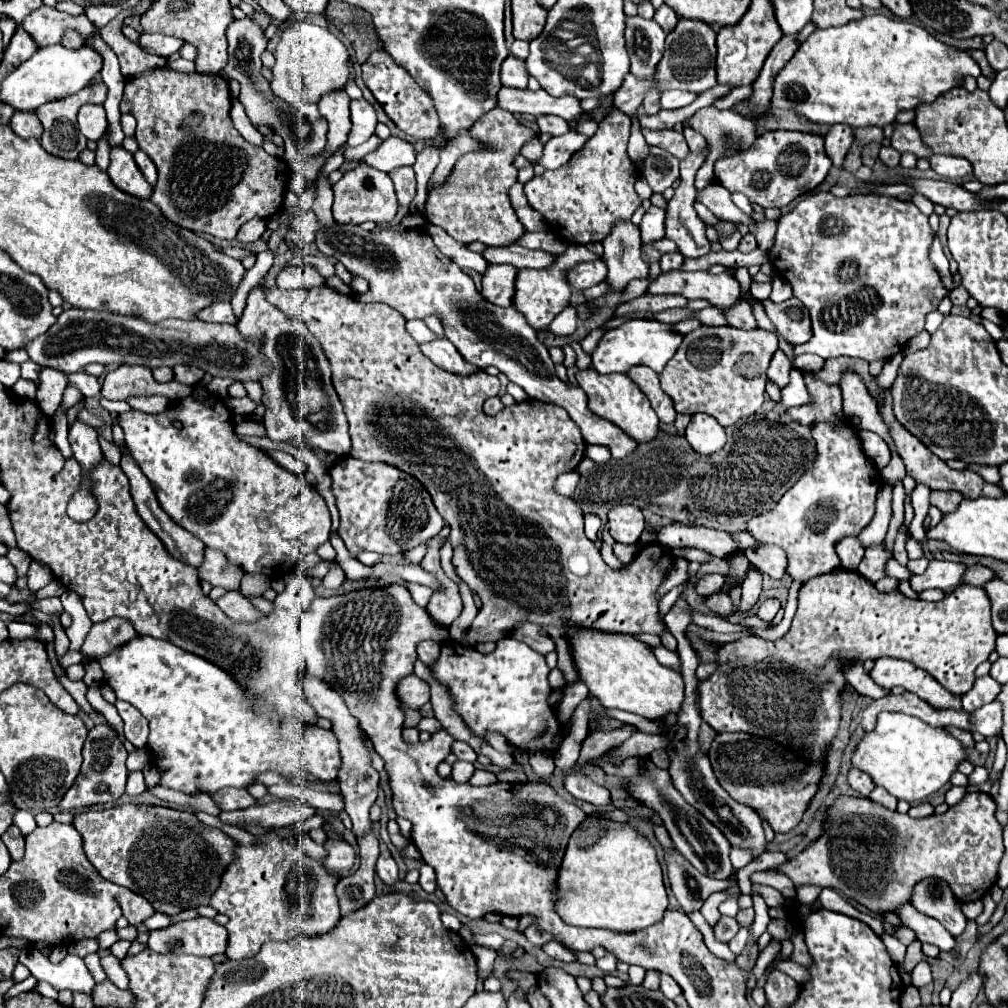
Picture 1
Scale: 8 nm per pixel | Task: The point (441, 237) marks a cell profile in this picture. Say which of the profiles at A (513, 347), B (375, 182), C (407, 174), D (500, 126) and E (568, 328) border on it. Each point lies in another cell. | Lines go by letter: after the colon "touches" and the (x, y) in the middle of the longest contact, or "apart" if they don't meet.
A: touches (442, 252)
B: apart
C: apart
D: touches (448, 233)
E: apart

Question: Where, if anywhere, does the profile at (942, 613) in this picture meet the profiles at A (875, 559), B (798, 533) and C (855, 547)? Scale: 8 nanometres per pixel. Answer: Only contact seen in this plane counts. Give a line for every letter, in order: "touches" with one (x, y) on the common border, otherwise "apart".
A: touches (865, 577)
B: touches (821, 573)
C: touches (849, 569)

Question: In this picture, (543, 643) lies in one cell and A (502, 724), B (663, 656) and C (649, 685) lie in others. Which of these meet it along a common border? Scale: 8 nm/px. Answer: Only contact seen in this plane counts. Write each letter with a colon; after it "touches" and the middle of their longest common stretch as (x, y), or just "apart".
A: touches (528, 645)
B: apart
C: apart

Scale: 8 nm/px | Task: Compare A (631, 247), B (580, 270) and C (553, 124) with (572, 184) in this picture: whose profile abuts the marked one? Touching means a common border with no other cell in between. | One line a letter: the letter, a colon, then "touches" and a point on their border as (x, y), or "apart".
A: touches (614, 226)
B: apart
C: apart

